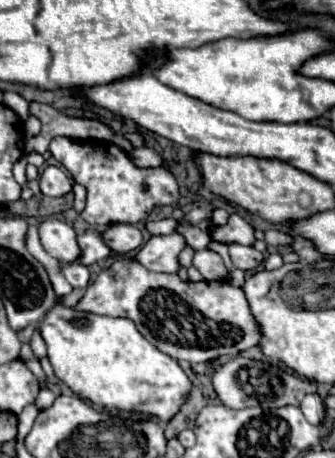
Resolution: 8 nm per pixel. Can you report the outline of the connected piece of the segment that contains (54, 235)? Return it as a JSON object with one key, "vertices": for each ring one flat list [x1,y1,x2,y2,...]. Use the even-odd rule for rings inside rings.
{"vertices":[[44,220,38,226,44,250,60,262,74,262,80,256,74,228,62,220]]}

